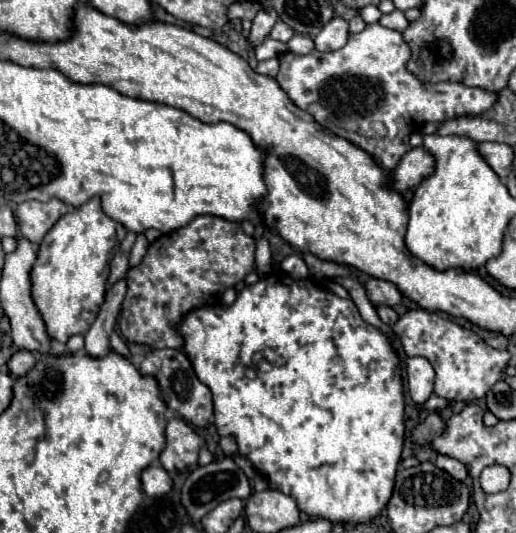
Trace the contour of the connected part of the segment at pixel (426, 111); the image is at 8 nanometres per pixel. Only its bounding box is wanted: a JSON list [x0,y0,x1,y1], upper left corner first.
[277,23,497,171]

